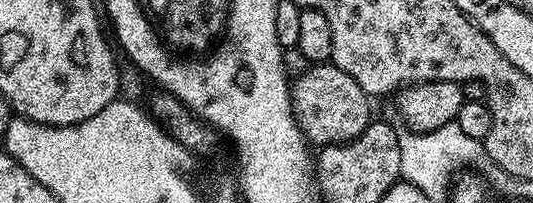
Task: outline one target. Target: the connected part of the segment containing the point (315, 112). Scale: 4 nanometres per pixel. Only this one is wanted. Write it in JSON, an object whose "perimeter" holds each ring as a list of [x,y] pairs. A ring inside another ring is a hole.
{"perimeter":[[[313,64],[310,65],[308,70],[304,70],[302,74],[296,75],[295,81],[291,86],[293,92],[293,114],[297,117],[297,123],[299,128],[304,132],[306,139],[314,147],[320,148],[323,146],[329,146],[332,142],[350,142],[355,136],[359,136],[369,126],[371,121],[371,115],[369,115],[369,102],[371,102],[370,95],[363,92],[363,88],[359,88],[359,84],[355,84],[355,80],[351,80],[351,76],[347,76],[347,72],[343,72],[343,68],[334,66],[332,64]]]}

